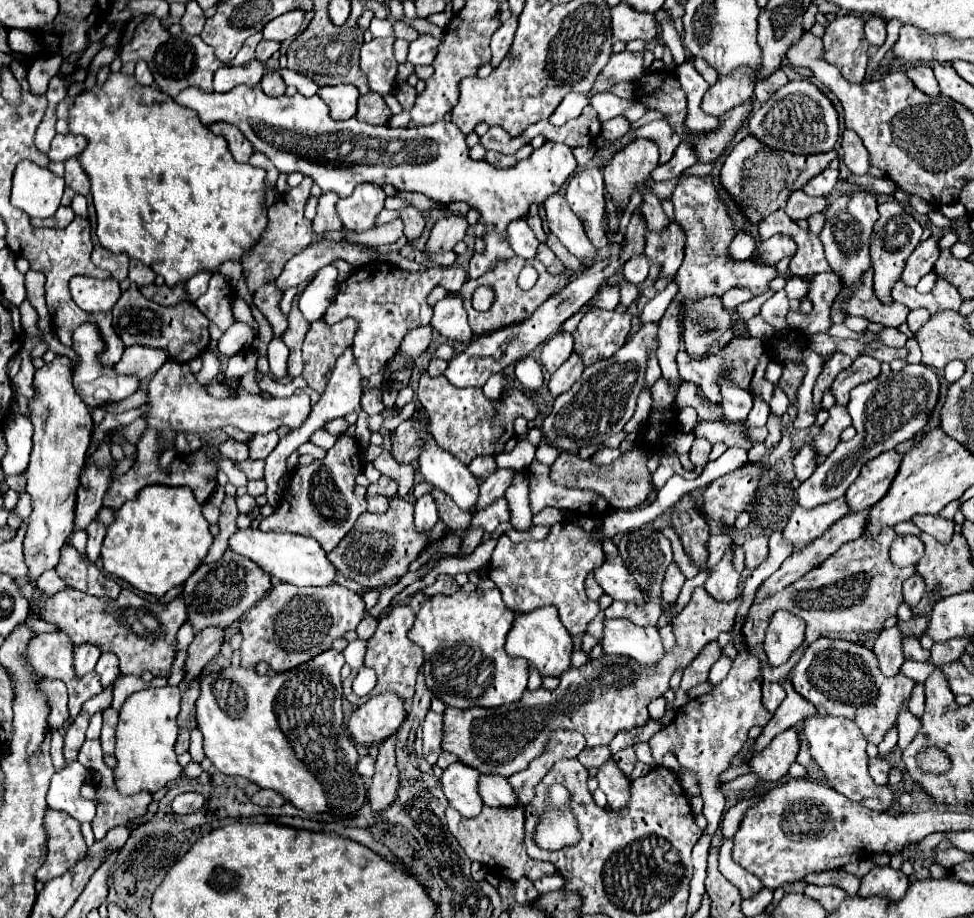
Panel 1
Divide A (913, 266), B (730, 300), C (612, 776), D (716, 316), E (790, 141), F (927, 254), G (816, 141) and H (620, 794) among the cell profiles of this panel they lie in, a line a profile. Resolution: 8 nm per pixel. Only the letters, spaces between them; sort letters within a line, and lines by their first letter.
A F
B
C H
D
E G

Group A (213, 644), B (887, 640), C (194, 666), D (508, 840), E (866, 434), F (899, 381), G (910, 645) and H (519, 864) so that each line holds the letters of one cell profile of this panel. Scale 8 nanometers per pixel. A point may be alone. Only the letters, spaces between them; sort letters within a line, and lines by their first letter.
A C
B
D H
E F
G

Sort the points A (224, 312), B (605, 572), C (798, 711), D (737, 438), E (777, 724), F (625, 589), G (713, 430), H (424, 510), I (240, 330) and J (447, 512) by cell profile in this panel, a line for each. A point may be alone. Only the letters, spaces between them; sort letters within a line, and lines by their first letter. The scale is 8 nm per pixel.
A
B F
C E
D G
H
I
J

